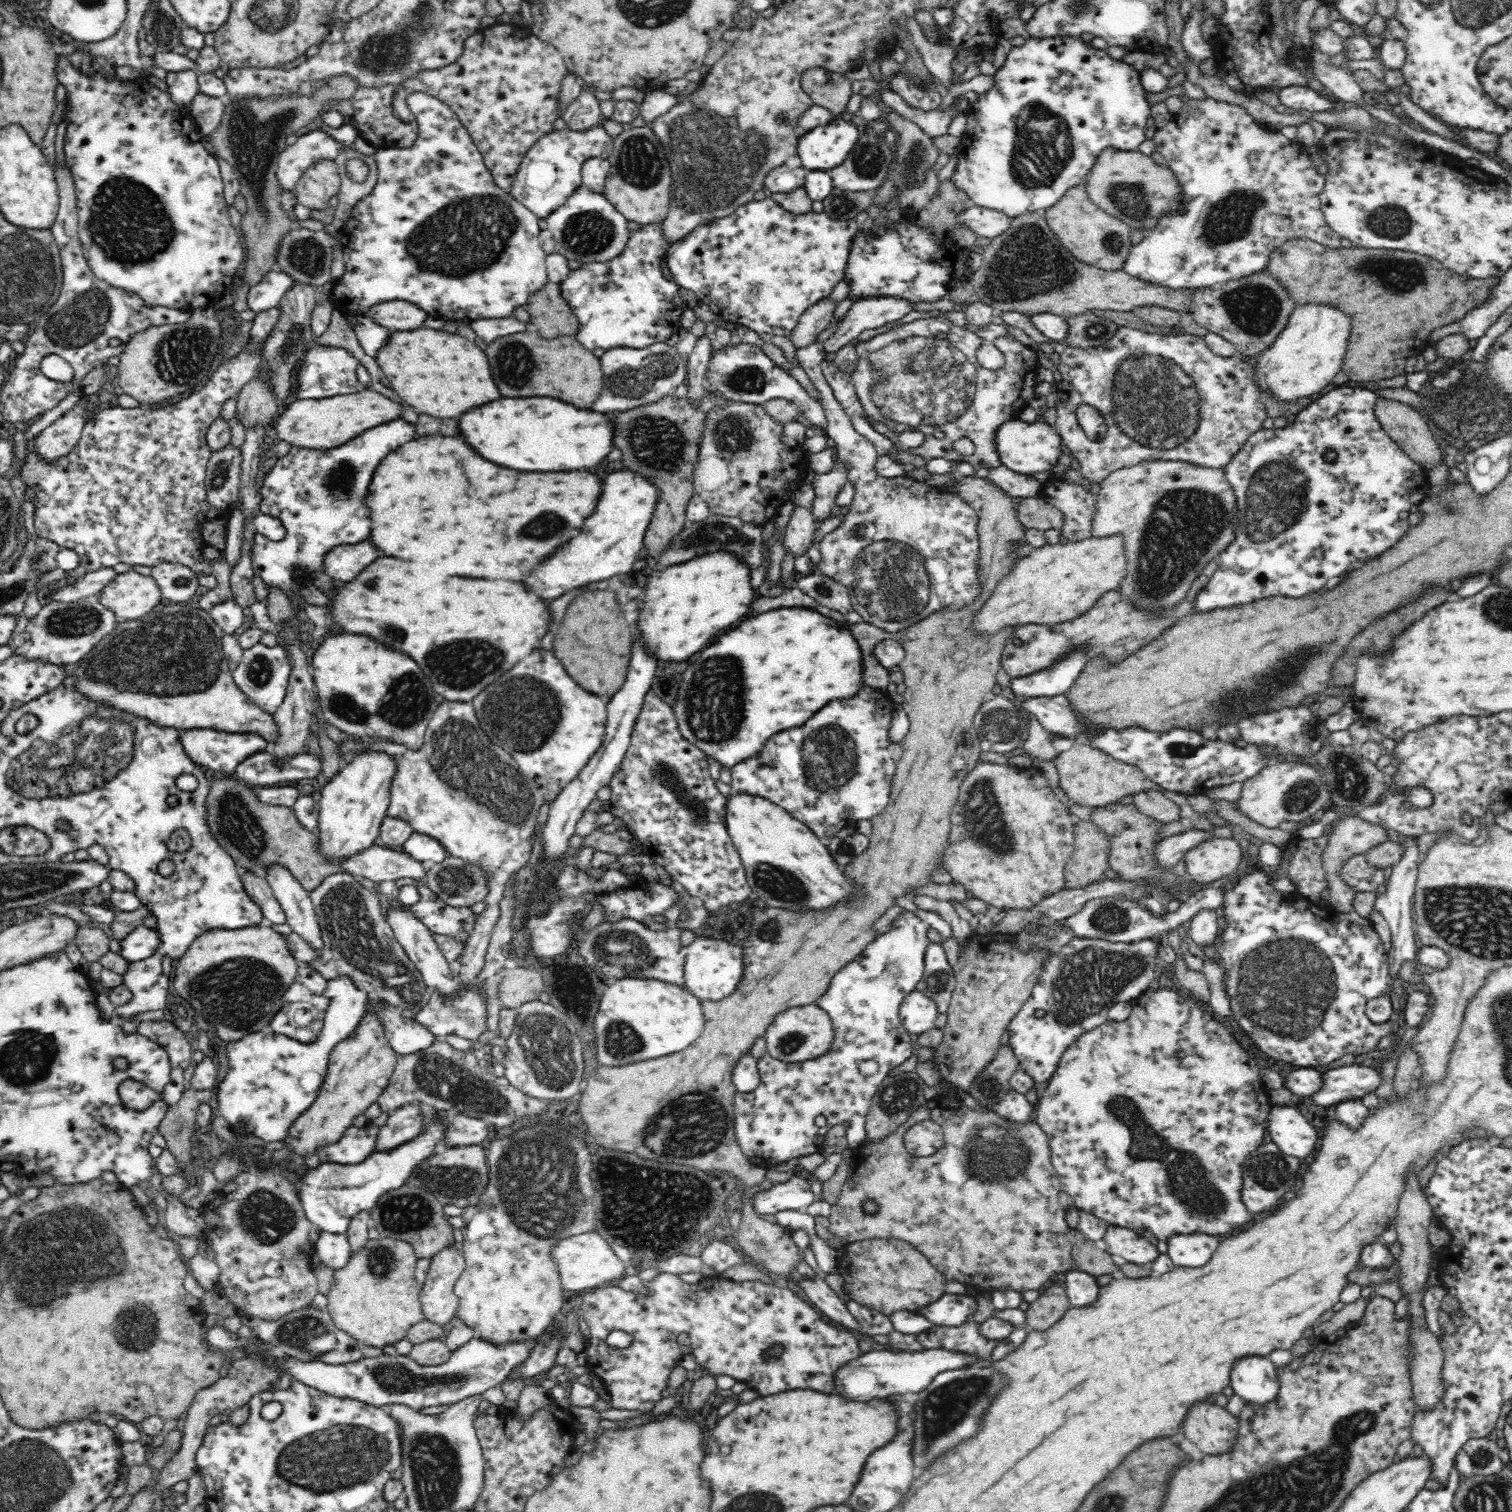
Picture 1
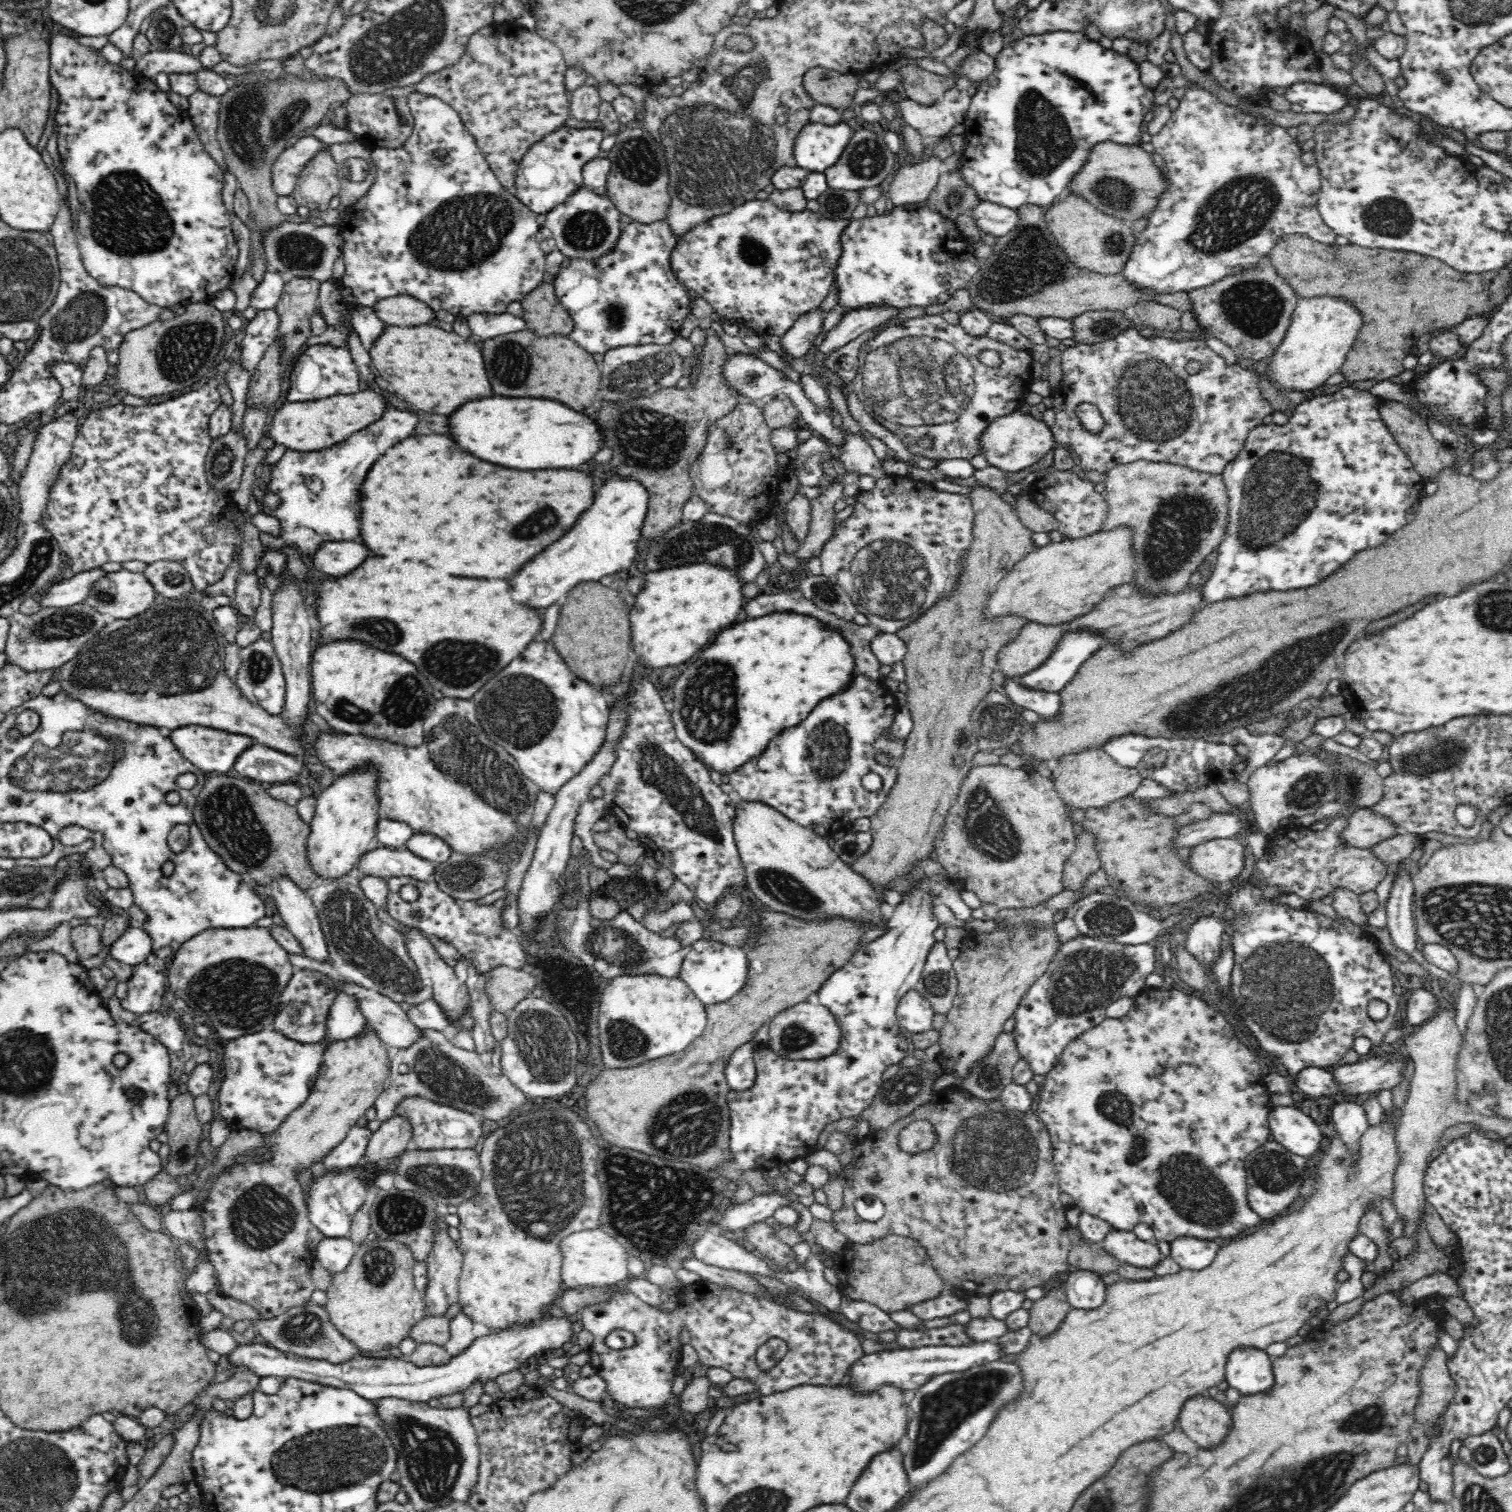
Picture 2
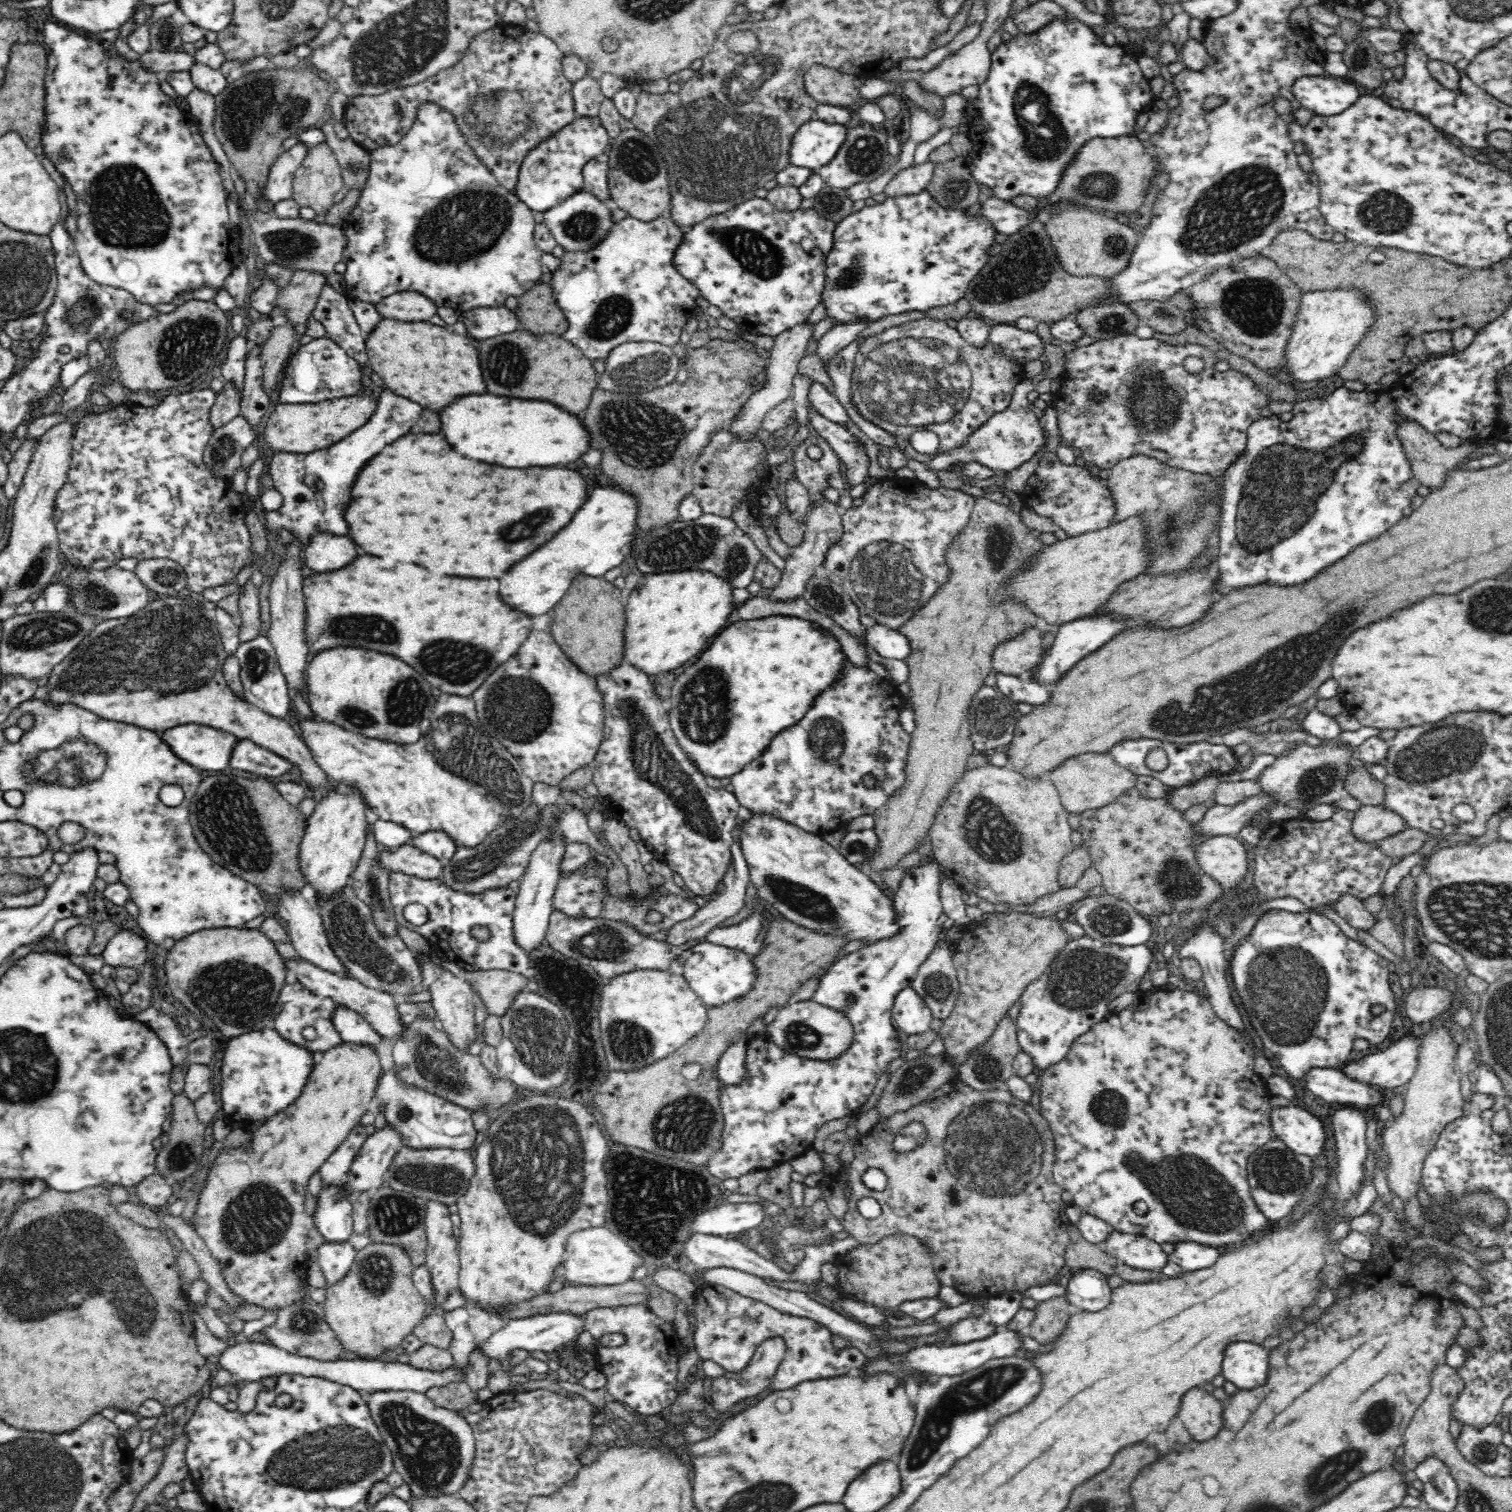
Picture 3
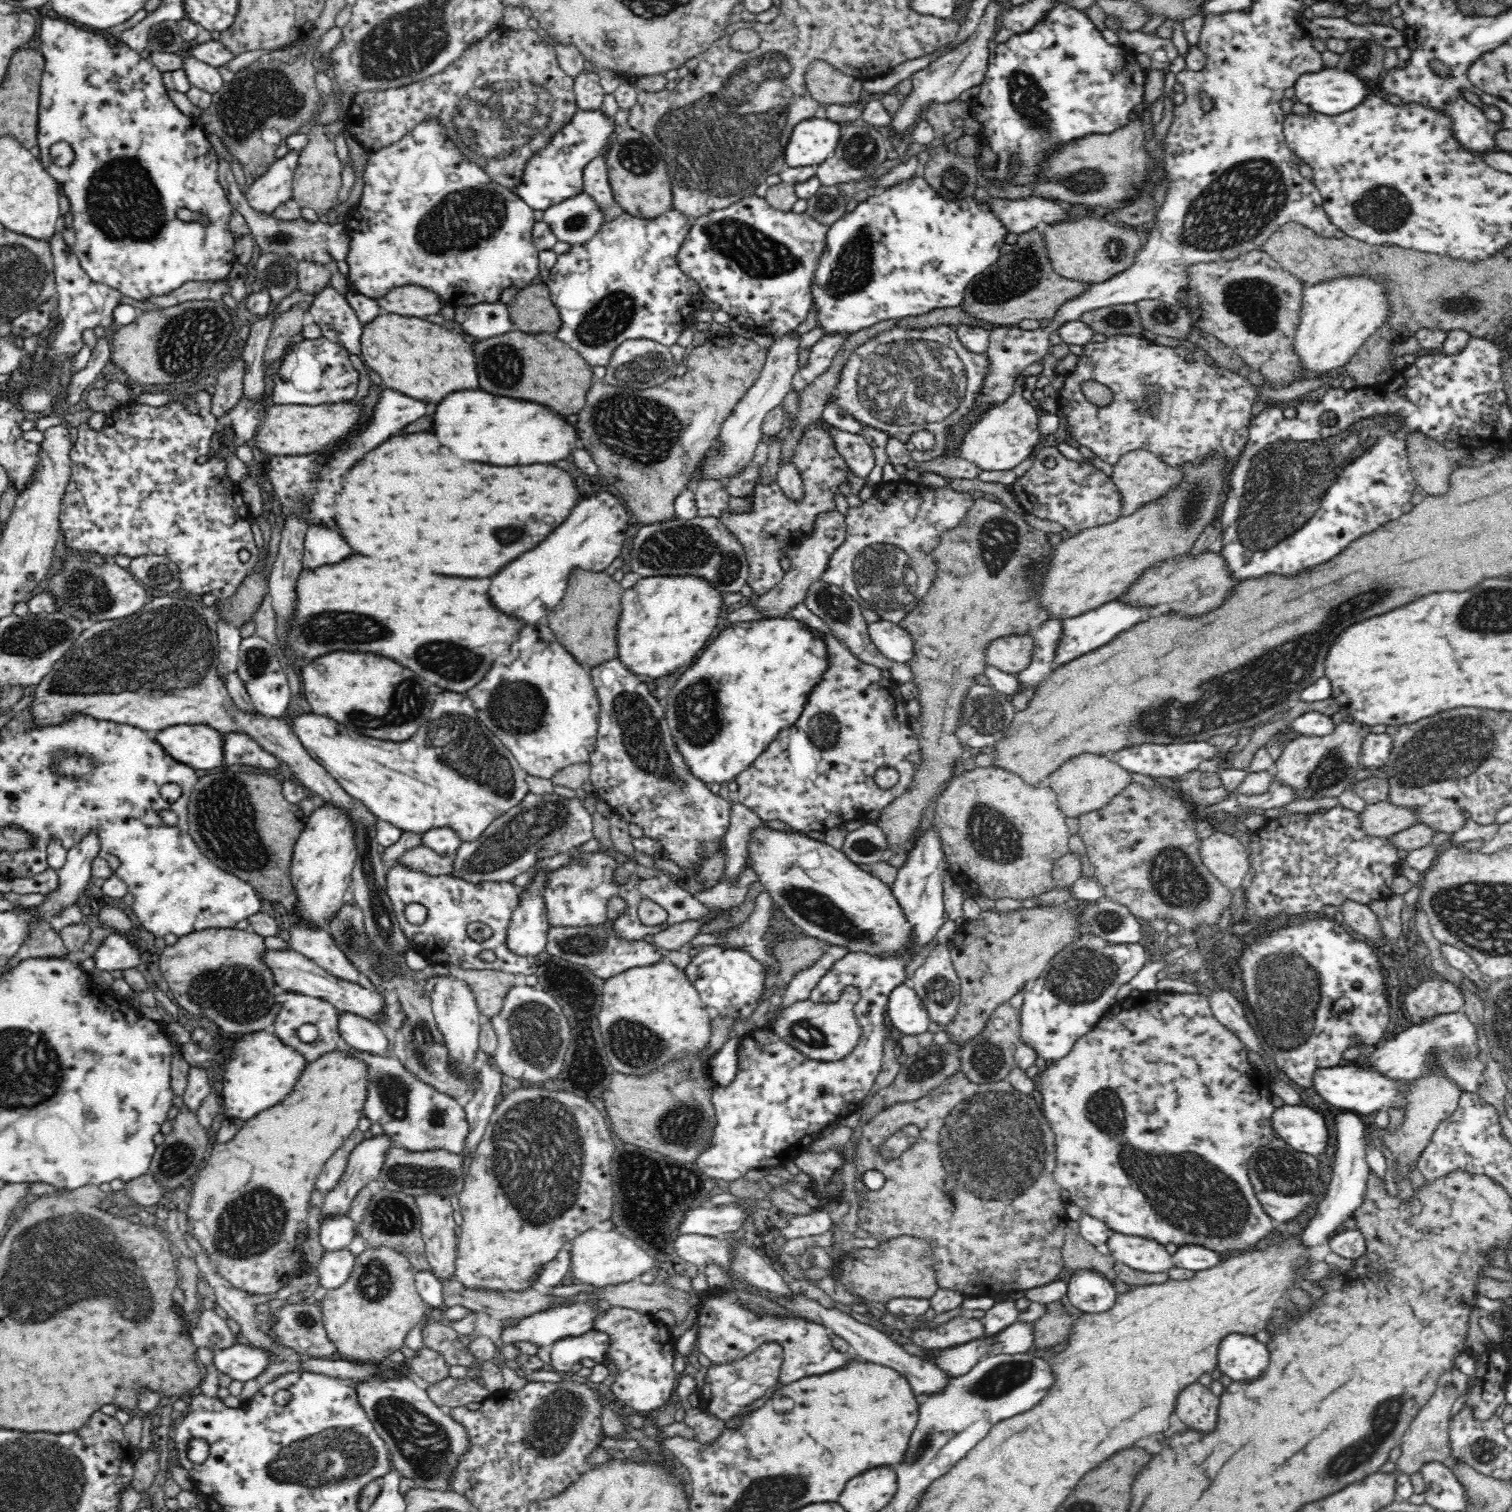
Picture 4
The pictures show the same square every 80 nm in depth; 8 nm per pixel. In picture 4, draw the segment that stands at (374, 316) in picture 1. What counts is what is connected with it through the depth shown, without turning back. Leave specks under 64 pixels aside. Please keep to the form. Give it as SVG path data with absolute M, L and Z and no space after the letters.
M416 285L395 288L377 301L386 313L421 319L439 314L443 307L442 299L436 293Z

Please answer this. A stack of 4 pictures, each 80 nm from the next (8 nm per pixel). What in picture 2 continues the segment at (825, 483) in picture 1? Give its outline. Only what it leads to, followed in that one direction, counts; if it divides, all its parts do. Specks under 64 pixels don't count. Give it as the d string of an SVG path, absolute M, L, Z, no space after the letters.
M838 480L828 481L826 488L819 496L810 500L811 523L806 542L798 548L794 555L781 554L777 561L783 568L798 568L800 560L810 560L812 556L820 556L824 544L829 542L834 532L834 504L842 499L843 484Z

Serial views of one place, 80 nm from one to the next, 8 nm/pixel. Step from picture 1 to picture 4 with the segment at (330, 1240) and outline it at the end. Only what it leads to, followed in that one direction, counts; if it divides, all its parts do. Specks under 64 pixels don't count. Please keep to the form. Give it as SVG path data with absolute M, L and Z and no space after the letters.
M348 1249L322 1250L322 1257L317 1262L320 1286L330 1289L342 1286L346 1282L355 1263L355 1256Z

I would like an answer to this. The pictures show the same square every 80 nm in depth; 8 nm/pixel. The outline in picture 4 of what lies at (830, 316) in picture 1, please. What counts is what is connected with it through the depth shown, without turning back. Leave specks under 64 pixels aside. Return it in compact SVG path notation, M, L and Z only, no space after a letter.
M794 331L774 336L773 343L766 349L767 359L759 377L738 401L738 406L734 408L730 418L723 424L722 432L718 437L718 441L722 443L721 451L713 459L705 462L702 468L704 477L724 479L748 467L759 440L764 437L760 431L765 417L769 411L782 404L791 390L793 376L800 370L798 363L799 351L802 349L800 348L800 335Z

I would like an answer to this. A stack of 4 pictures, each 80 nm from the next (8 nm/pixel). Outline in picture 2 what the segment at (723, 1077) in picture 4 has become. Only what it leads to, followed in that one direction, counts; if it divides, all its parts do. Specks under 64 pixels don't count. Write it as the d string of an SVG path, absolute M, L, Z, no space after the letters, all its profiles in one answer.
M752 1041L734 1051L725 1068L725 1078L732 1090L743 1091L754 1086L757 1070L753 1057Z

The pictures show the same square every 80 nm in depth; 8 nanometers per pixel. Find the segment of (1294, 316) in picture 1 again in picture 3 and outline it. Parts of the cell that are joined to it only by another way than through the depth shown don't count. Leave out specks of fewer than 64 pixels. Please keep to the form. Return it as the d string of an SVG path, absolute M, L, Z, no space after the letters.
M1356 289L1321 290L1302 295L1298 314L1284 350L1284 364L1280 366L1281 370L1286 372L1288 380L1293 378L1303 384L1320 381L1338 373L1342 366L1345 366L1349 355L1357 348L1362 336L1368 332L1368 326L1372 326L1374 322L1374 314L1364 302L1366 298Z

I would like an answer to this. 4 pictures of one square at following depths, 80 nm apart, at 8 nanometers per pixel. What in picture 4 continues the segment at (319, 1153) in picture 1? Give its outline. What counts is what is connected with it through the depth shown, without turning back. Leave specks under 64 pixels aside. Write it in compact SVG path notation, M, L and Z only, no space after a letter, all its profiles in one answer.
M358 1128L344 1141L344 1144L326 1161L320 1175L317 1176L315 1188L323 1195L331 1191L340 1182L348 1166L350 1153L364 1140L364 1131Z

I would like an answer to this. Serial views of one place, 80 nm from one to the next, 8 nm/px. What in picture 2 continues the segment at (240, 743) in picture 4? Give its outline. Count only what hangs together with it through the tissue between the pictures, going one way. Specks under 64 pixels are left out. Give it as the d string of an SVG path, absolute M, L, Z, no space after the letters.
M262 744L252 745L235 760L233 769L237 774L261 783L266 787L270 784L286 783L293 776L300 776L306 770L302 756L266 747Z

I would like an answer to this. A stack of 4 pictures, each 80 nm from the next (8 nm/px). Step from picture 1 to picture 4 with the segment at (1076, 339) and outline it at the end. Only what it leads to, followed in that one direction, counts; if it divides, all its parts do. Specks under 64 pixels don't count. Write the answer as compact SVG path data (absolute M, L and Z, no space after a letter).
M1134 304L1110 305L1081 314L1078 320L1088 325L1096 334L1106 337L1137 335L1142 331L1138 307Z

